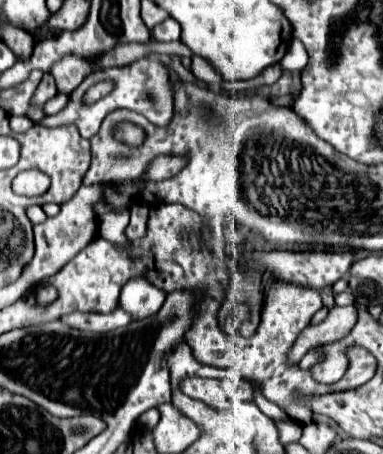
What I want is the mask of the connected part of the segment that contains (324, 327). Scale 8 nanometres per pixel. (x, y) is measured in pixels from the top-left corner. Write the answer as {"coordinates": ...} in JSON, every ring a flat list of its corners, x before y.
{"coordinates":[[344,306,344,308,330,308,328,316,320,322,320,324,308,324,300,336,296,338,294,346,288,352,288,364,294,366,302,360,302,356,318,344,328,344,334,340,340,340,342,336,346,336,350,332,350,328,354,326,354,306]]}

